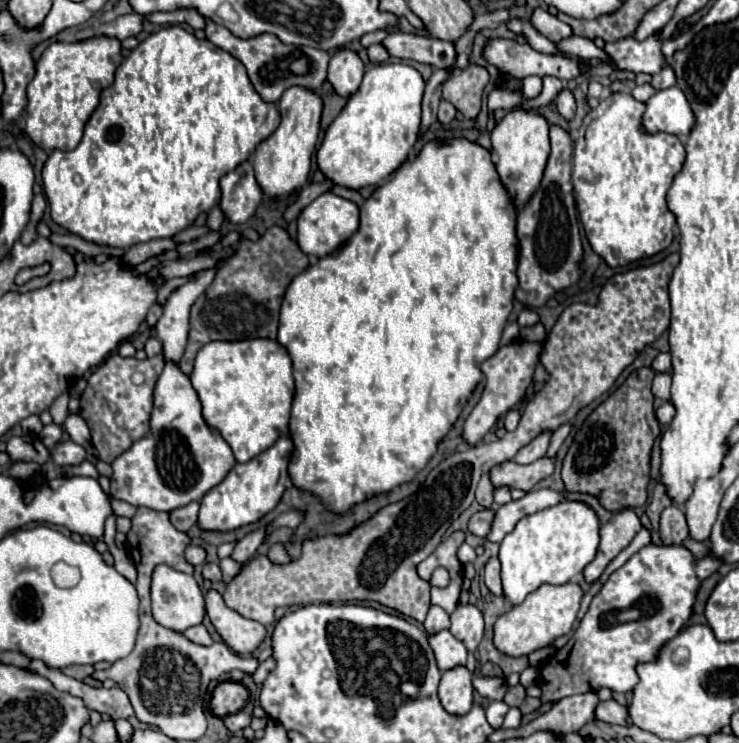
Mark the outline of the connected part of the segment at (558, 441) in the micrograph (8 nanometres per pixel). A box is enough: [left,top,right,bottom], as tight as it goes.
[544,423,570,457]

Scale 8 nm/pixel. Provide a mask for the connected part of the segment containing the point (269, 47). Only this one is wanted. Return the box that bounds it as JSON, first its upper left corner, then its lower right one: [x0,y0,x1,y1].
[206,21,330,103]

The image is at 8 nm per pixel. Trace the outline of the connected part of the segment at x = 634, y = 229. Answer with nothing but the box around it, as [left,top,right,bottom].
[572,91,686,267]

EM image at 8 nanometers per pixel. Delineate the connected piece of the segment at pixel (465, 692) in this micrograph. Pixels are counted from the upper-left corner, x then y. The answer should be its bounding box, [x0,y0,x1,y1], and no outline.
[438,667,472,715]

